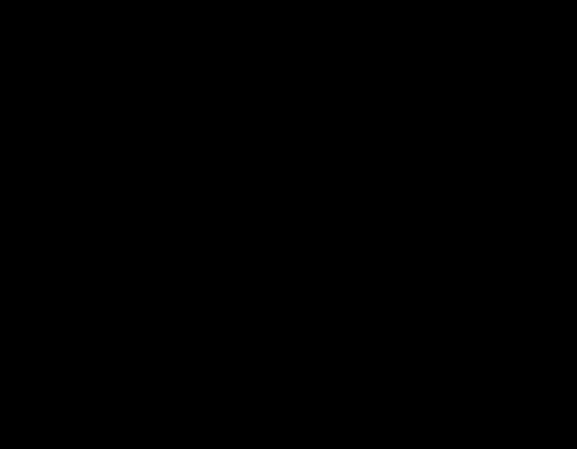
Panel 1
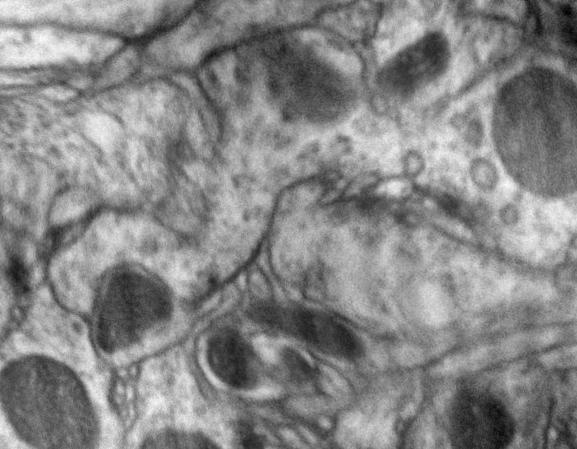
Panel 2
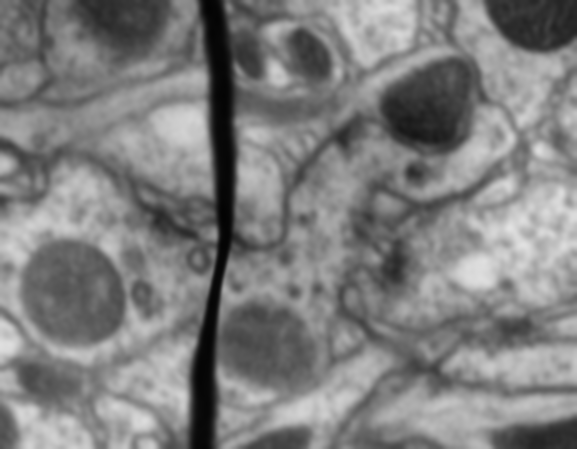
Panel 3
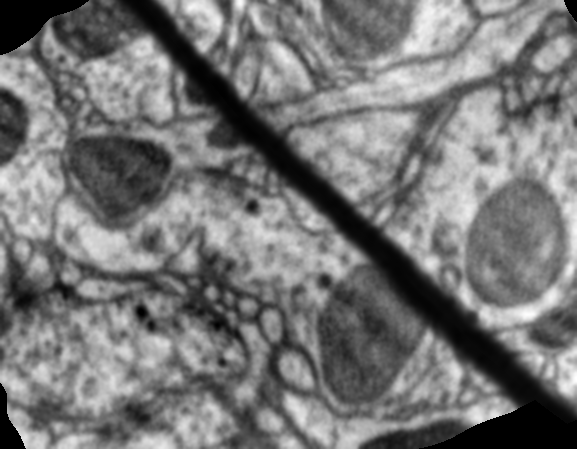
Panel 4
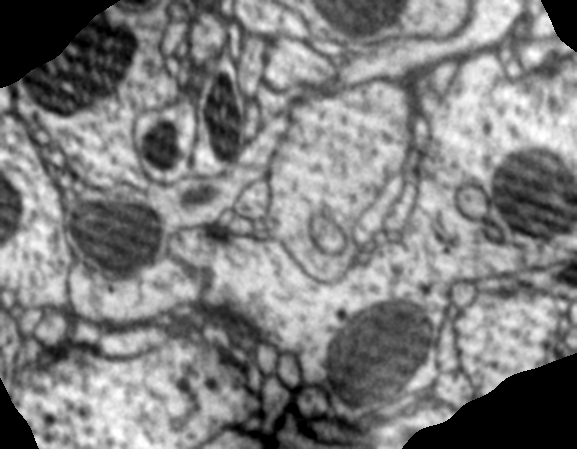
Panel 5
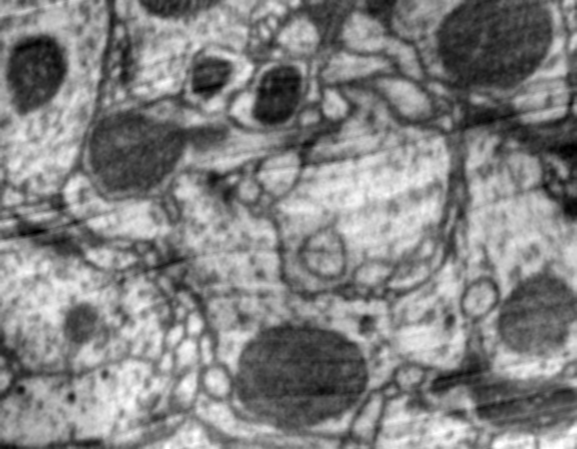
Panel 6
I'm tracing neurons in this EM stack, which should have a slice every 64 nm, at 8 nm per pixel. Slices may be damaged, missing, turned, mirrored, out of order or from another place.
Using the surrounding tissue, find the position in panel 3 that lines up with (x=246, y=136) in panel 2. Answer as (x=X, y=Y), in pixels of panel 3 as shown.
(x=317, y=292)

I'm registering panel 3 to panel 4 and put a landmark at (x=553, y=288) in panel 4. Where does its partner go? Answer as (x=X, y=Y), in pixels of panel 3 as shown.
(x=54, y=337)

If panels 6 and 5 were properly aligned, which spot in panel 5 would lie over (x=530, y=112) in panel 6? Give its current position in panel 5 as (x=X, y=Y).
(x=443, y=31)

